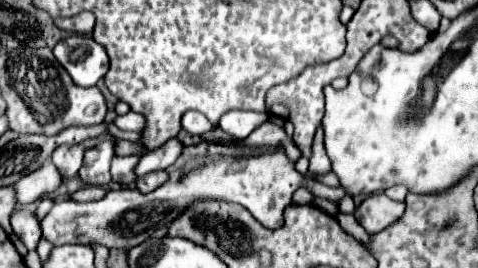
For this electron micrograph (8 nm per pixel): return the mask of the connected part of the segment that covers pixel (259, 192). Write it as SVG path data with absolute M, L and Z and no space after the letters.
M263 154L251 158L215 158L199 172L189 172L181 180L169 180L161 188L141 194L137 188L119 188L109 190L105 198L97 202L77 202L73 198L65 198L55 202L51 212L41 218L41 230L45 240L53 246L63 244L101 244L107 248L131 250L133 246L145 242L157 228L165 228L185 204L193 200L229 200L245 206L263 226L279 228L283 224L283 210L291 204L291 196L297 188L308 188L315 196L340 202L345 196L344 189L339 186L330 188L299 174L293 162L283 154Z

